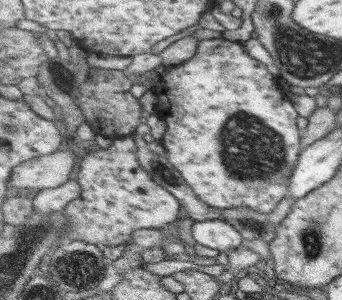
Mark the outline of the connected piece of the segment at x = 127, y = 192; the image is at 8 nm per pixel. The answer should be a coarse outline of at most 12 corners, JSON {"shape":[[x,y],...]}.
{"shape":[[123,136],[79,160],[73,240],[119,246],[181,202]]}

